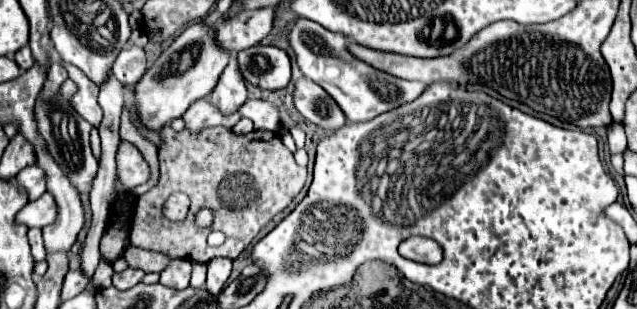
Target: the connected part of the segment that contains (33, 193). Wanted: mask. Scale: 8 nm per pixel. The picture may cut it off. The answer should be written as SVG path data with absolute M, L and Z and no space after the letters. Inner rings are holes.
M32 164L30 168L24 168L22 172L18 172L16 176L20 188L26 190L28 200L40 198L46 192L46 172L42 172L42 168L38 164Z

